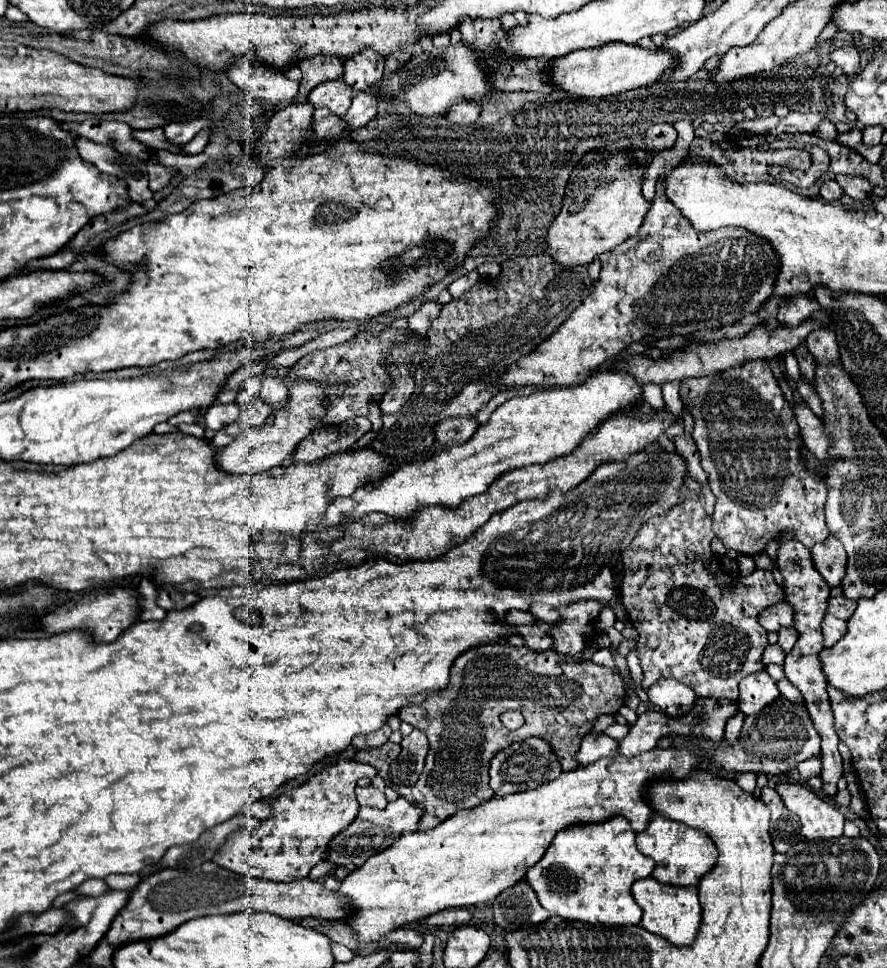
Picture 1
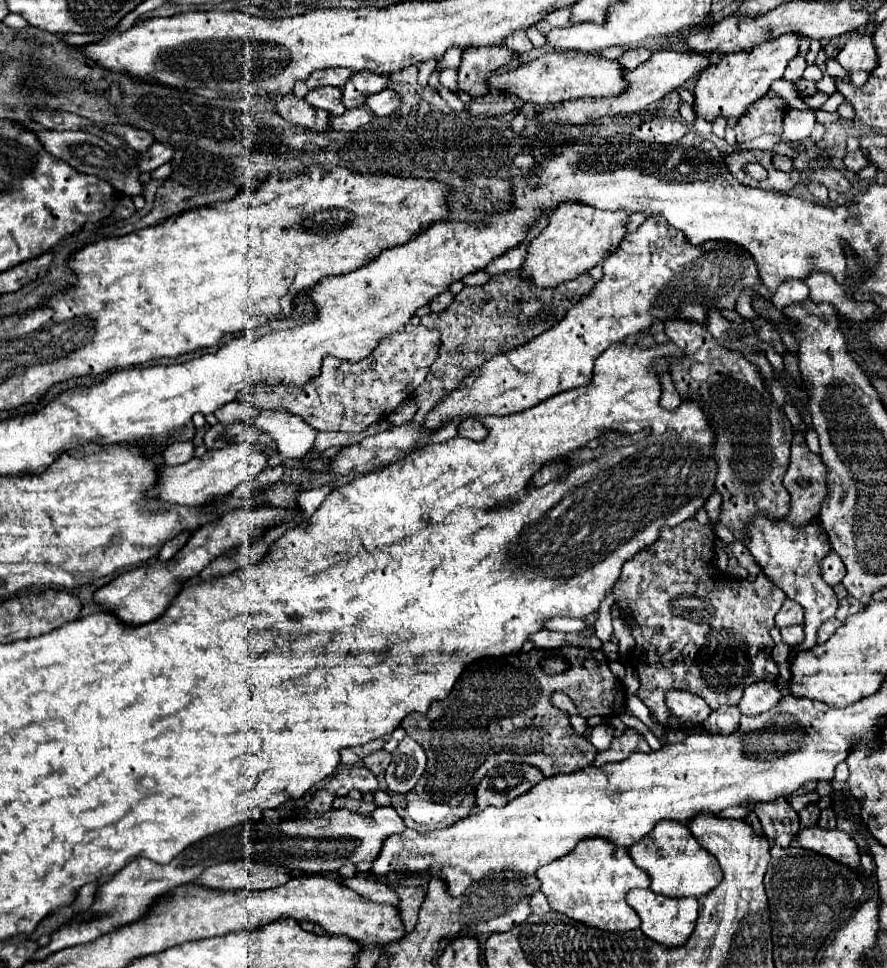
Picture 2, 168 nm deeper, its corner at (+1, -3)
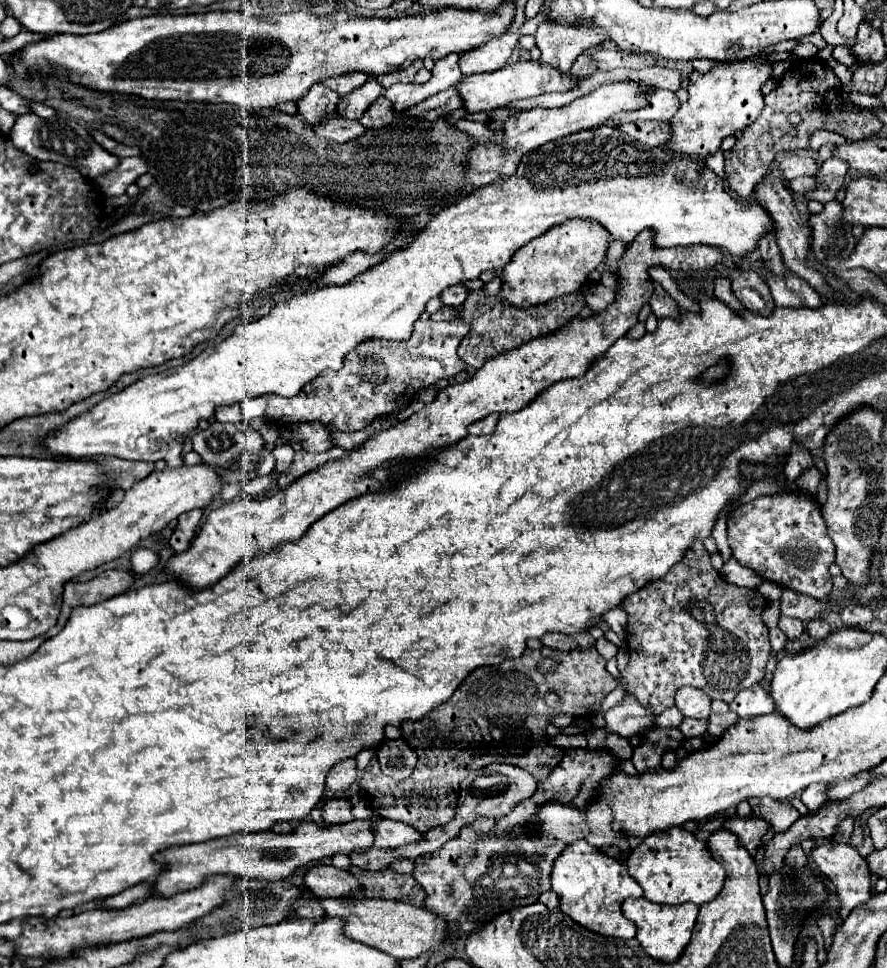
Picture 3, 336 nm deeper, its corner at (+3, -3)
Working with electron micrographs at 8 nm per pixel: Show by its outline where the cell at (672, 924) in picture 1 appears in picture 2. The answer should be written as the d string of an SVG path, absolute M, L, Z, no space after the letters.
M635 888L627 894L627 904L641 918L641 932L647 938L651 938L657 944L663 944L667 948L683 946L689 940L691 932L695 930L695 922L699 916L697 898L665 898L661 894L653 894L651 890L641 890L641 888Z

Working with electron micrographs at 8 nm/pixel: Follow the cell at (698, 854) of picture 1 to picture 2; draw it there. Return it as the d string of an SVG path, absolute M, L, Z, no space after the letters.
M659 822L649 836L633 844L627 852L633 858L633 862L649 874L651 890L655 894L663 894L669 898L699 898L711 892L723 880L723 872L717 860L705 848L699 846L691 830L681 822Z

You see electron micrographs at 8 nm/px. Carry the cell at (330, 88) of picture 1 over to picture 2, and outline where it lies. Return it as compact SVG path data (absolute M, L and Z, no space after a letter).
M321 86L315 90L309 90L309 94L305 96L305 100L315 106L315 108L323 108L333 116L341 116L345 112L345 106L341 102L341 90L333 88L333 86Z

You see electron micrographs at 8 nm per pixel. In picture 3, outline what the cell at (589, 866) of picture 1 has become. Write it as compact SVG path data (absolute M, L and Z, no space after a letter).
M579 840L565 846L565 850L555 860L551 872L551 886L553 892L559 896L559 908L571 920L603 936L635 938L637 926L623 916L621 904L629 896L643 896L643 888L629 876L627 866L623 862L607 856L599 848L591 846L587 840Z

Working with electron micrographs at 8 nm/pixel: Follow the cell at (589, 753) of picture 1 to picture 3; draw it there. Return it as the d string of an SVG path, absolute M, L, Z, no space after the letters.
M627 696L619 706L605 712L605 730L615 732L623 738L631 738L653 726L655 716L651 714L651 710L639 706L633 696Z

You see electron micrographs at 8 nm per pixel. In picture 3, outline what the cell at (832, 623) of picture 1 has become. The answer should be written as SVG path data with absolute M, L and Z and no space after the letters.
M817 618L817 620L807 622L807 632L809 632L811 638L815 638L815 640L823 640L823 638L827 638L827 636L831 634L831 626L829 626L825 620Z

